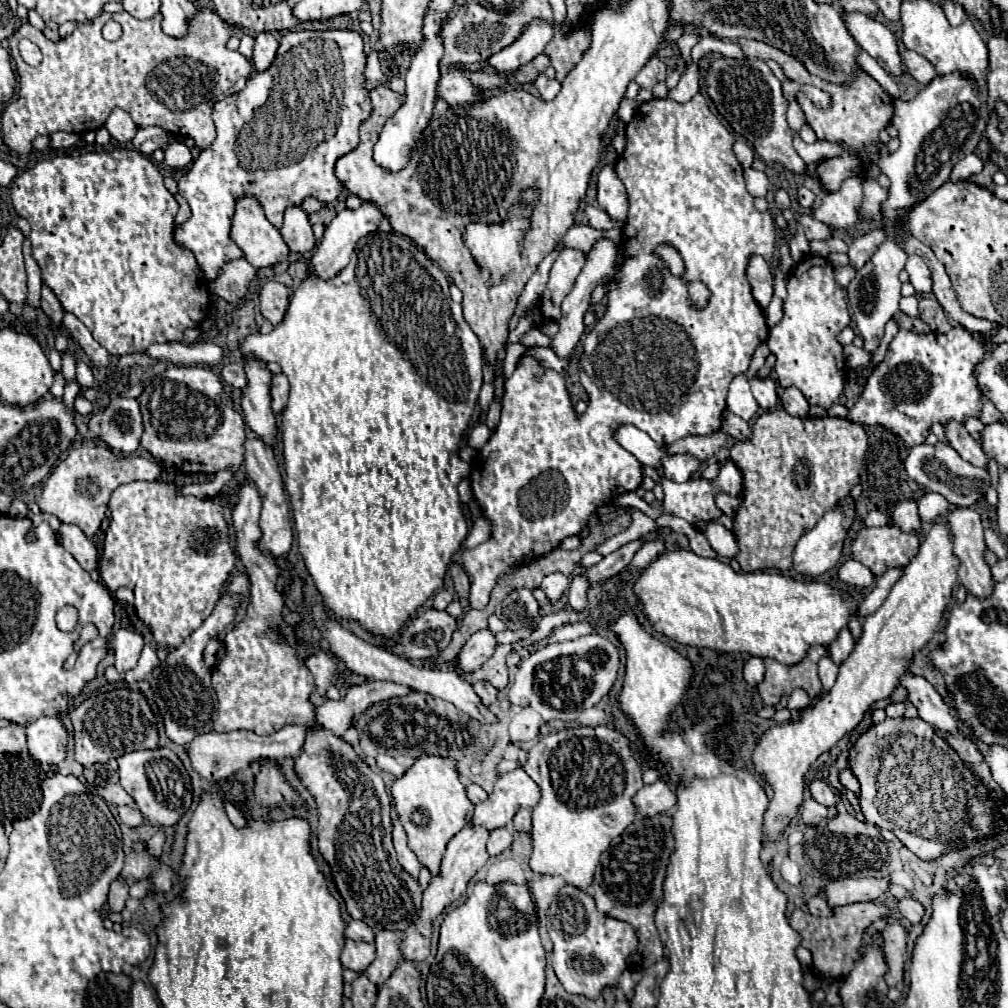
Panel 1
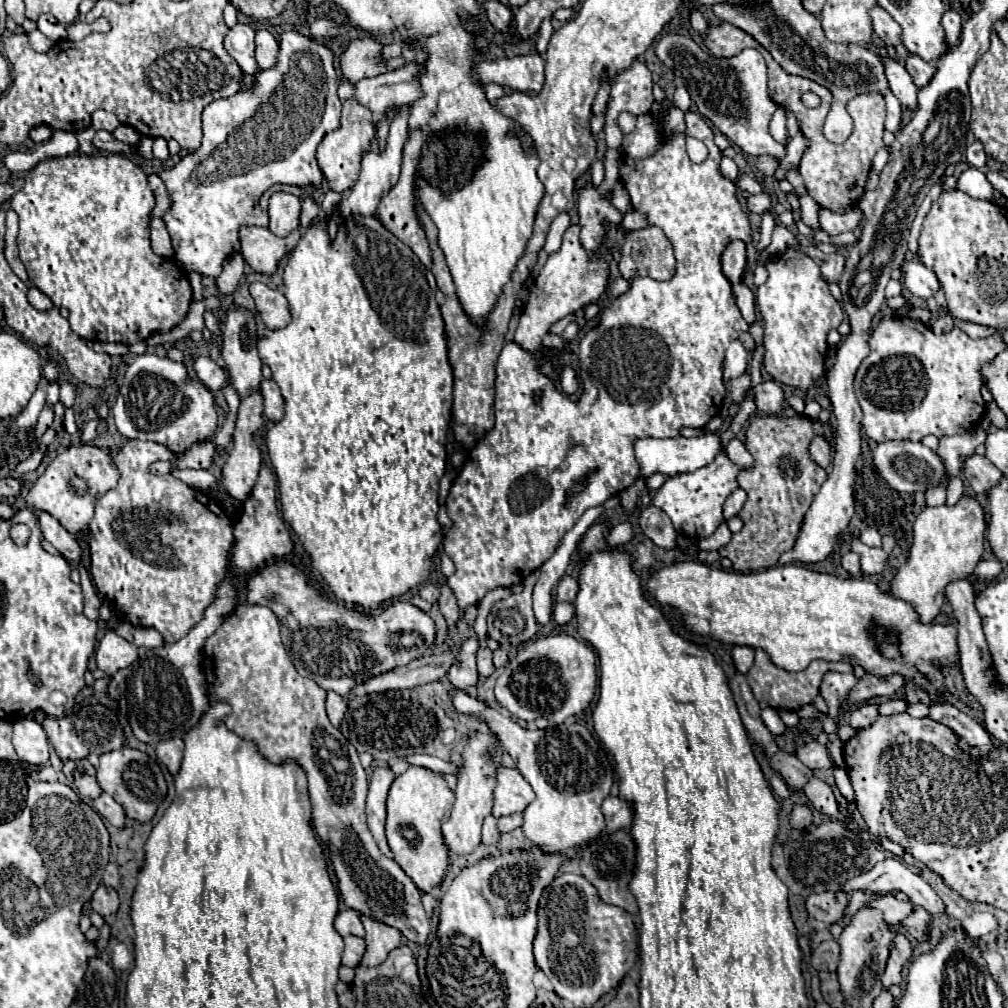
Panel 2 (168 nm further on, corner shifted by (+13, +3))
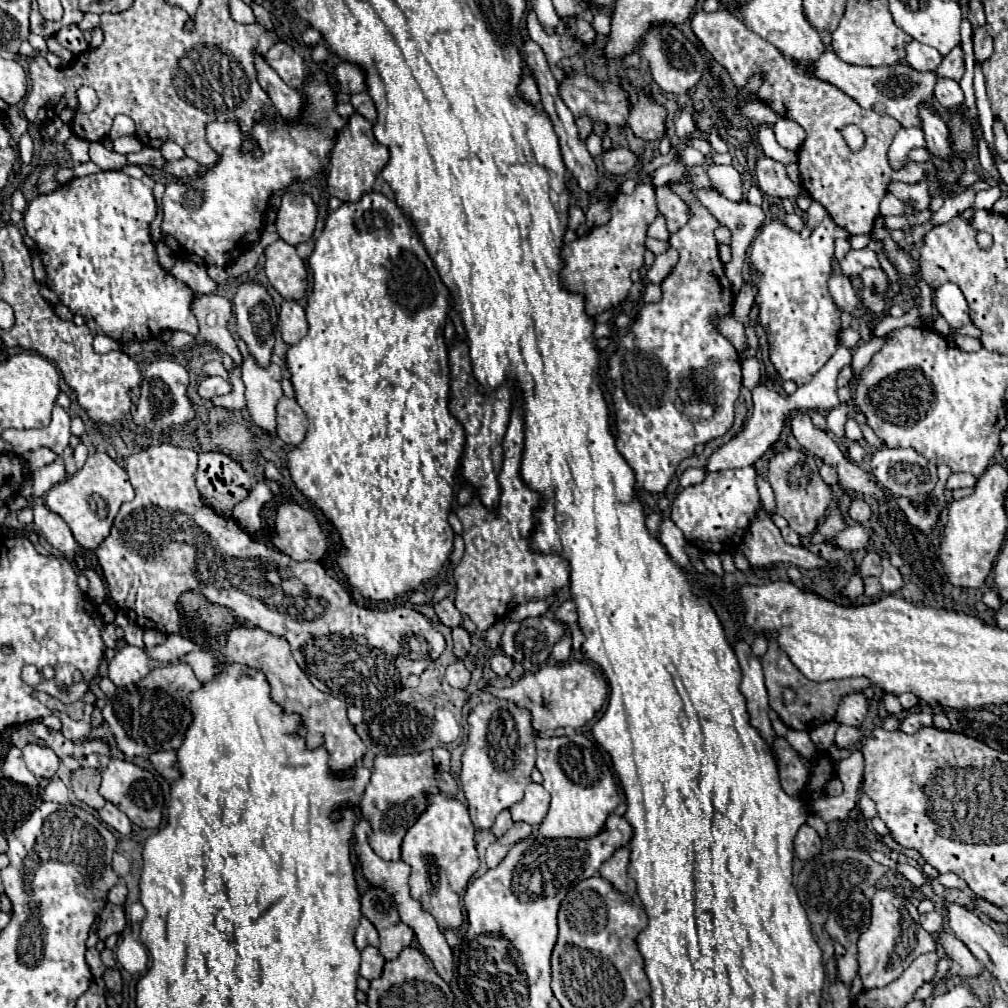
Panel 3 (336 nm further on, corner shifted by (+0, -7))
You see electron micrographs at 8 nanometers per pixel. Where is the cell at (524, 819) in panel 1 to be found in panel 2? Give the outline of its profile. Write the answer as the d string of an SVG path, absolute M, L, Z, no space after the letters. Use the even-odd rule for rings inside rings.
M514 813L514 815L506 815L506 817L500 817L498 819L498 829L502 833L508 833L508 831L514 831L522 825L522 813Z

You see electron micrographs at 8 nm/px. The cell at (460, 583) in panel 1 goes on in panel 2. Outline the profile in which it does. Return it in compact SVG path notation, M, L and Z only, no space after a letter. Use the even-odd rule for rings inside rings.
M442 585L440 593L442 593L442 595L440 595L440 599L438 599L438 605L440 605L440 613L446 617L446 621L448 621L448 627L452 629L452 627L456 625L458 617L460 617L458 601L456 601L456 597L454 597L454 593L450 591L450 587L448 587L448 585Z

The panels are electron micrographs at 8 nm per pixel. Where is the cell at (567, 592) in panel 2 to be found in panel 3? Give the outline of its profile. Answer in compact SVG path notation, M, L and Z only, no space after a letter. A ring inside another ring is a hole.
M567 599L557 611L555 611L555 617L557 621L565 623L565 625L577 625L577 609L575 609L575 603L571 599Z

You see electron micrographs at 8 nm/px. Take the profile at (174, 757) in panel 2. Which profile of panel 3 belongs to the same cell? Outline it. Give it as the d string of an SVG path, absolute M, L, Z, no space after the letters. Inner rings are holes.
M159 751L159 753L151 753L149 757L149 763L153 765L153 769L167 781L175 781L179 777L175 761L177 761L175 751Z

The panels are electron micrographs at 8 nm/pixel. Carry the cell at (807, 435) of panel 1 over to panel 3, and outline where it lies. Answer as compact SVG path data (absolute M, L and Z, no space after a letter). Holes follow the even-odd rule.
M781 449L775 453L775 457L769 461L769 471L767 471L769 483L775 491L775 501L777 501L777 513L783 515L791 529L797 531L799 535L811 535L819 523L819 519L825 515L829 503L833 501L831 487L823 483L817 467L817 459L809 455L807 451L799 449Z

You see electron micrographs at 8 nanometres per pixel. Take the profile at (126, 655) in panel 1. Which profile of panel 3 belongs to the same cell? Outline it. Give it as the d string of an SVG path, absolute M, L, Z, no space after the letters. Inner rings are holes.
M125 645L123 649L119 649L113 661L109 663L109 679L117 687L137 683L149 671L151 671L151 665L149 665L149 657L145 655L145 651L139 647L131 647L131 645Z

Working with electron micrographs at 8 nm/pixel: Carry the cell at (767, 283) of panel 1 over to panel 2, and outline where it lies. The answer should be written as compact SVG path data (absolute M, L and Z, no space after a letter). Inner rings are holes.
M732 241L722 253L722 271L730 283L742 283L746 271L746 245L742 241Z

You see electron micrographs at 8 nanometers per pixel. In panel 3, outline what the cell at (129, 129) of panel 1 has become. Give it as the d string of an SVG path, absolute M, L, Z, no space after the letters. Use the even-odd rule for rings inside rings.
M117 115L115 121L113 121L113 127L111 127L109 137L111 137L111 139L117 139L117 137L123 137L123 135L133 135L133 133L135 133L135 127L133 127L131 117L127 117L127 115Z

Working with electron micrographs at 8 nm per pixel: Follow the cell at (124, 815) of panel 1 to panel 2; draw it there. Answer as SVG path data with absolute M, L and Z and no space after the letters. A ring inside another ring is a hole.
M102 793L96 801L94 801L94 809L100 813L100 817L104 817L108 823L112 823L114 827L124 827L126 821L126 813L122 809L120 803L116 803L108 793Z

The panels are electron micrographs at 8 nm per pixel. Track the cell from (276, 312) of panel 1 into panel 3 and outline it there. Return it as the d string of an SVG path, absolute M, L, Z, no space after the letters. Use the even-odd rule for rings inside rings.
M285 301L281 305L281 335L287 345L299 343L307 335L307 317L303 315L303 307L295 301Z

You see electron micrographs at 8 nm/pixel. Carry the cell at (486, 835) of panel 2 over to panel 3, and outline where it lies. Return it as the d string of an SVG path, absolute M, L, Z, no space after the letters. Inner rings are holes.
M505 809L503 813L499 813L499 817L495 819L495 823L491 825L491 831L495 833L495 837L501 837L509 827L513 825L513 819L511 819L511 813Z

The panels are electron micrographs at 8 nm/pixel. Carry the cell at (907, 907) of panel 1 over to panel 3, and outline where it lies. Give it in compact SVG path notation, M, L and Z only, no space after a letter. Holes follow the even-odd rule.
M939 933L939 943L943 945L945 953L953 959L953 975L967 979L967 977L979 977L983 973L983 965L969 953L969 949L951 933Z

